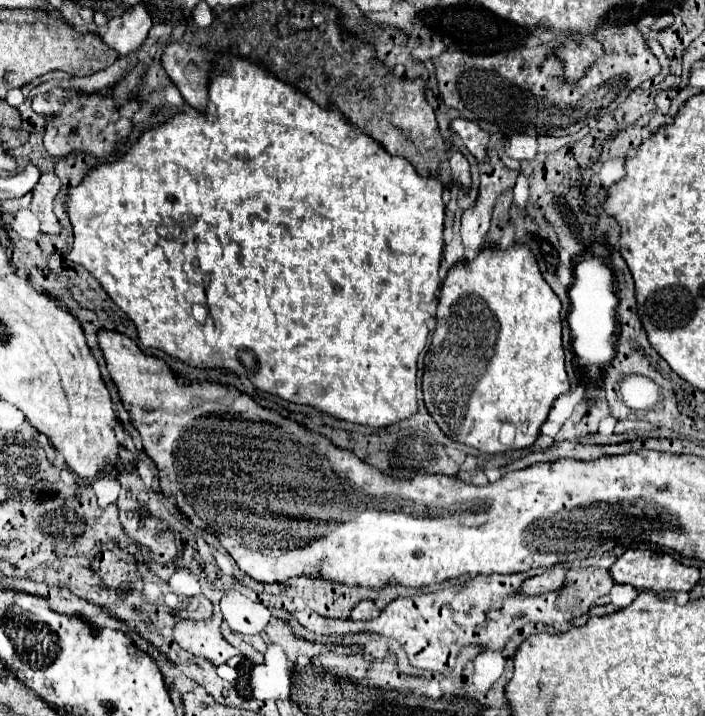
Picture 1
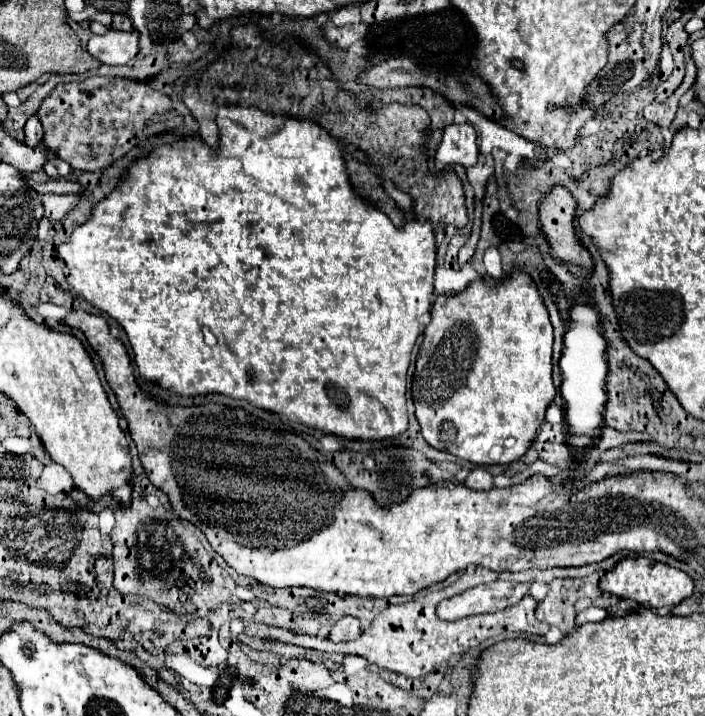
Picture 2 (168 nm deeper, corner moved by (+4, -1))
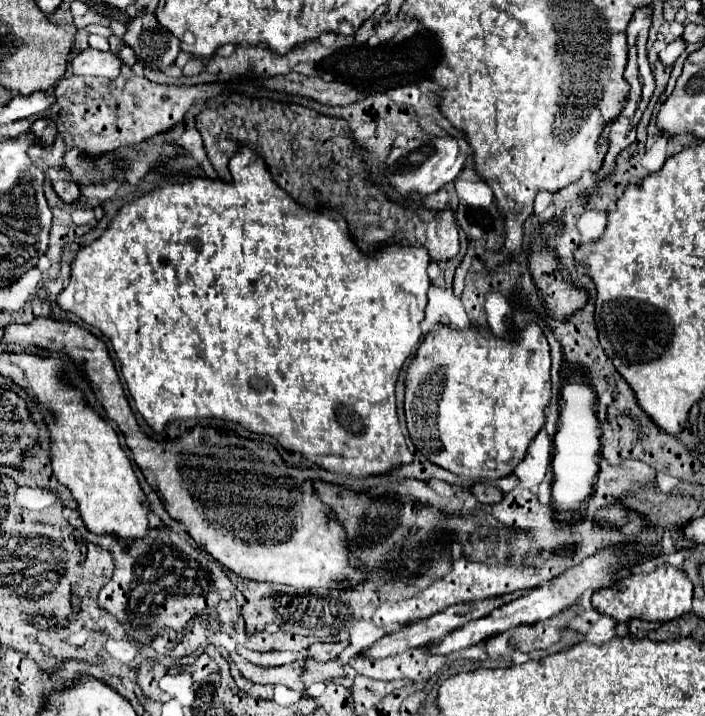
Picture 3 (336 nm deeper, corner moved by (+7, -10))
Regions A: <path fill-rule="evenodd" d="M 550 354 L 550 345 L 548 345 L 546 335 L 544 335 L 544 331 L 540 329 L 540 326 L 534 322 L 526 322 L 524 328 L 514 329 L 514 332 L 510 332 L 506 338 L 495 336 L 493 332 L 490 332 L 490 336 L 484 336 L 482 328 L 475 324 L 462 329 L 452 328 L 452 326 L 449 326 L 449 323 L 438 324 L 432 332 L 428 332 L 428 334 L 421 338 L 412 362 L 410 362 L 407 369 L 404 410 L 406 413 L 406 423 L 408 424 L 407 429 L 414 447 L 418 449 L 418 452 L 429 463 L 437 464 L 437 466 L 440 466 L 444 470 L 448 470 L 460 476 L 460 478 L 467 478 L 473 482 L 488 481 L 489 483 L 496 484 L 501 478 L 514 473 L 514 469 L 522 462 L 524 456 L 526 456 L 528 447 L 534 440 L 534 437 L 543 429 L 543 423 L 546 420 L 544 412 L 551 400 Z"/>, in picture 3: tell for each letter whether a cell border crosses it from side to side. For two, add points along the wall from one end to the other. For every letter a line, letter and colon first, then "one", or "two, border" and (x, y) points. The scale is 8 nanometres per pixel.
A: one

